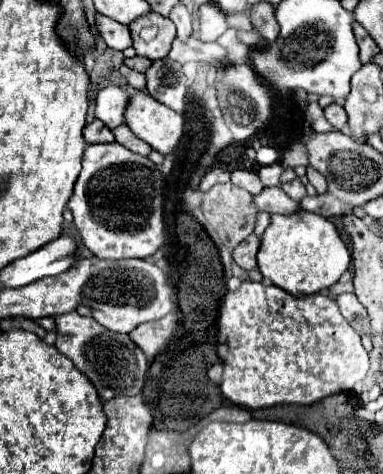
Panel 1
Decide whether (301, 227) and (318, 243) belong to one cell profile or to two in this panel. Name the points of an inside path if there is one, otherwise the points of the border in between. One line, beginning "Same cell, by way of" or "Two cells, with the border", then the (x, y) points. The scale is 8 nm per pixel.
Same cell, by way of (309, 237)

